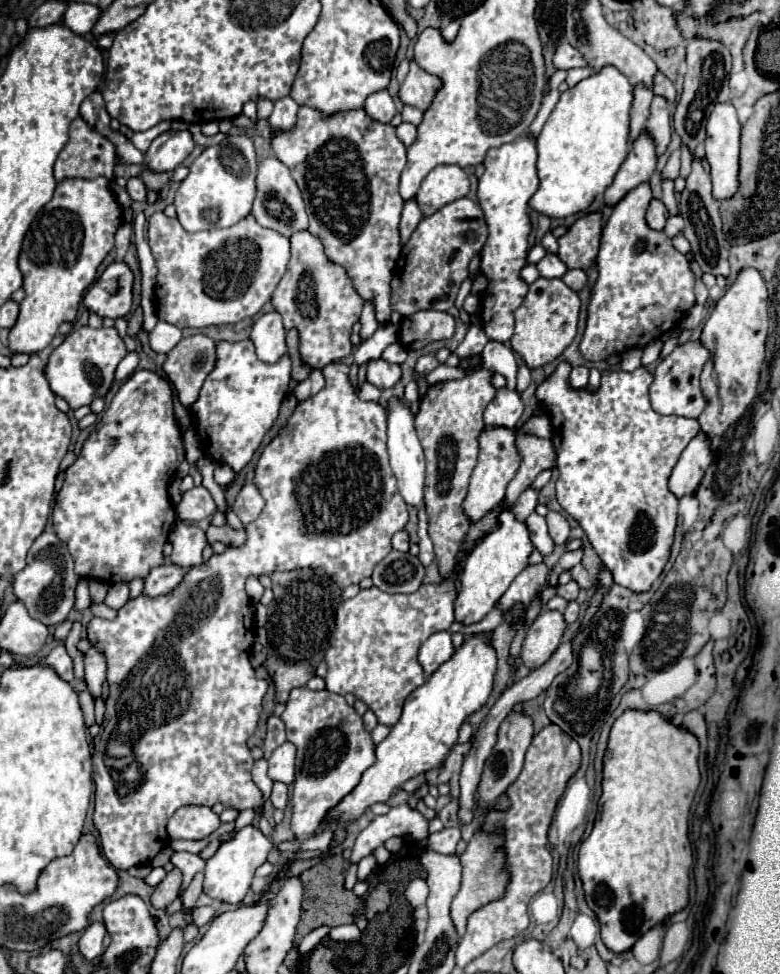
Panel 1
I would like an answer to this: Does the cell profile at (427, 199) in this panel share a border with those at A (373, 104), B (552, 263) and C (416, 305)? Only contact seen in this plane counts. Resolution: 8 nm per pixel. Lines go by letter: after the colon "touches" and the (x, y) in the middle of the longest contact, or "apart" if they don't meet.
A: apart
B: apart
C: touches (444, 206)

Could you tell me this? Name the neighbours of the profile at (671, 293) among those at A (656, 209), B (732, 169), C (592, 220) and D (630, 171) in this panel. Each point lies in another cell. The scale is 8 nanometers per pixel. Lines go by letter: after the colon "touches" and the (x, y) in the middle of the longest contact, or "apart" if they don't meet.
A: touches (646, 219)
B: apart
C: touches (599, 245)
D: touches (628, 192)

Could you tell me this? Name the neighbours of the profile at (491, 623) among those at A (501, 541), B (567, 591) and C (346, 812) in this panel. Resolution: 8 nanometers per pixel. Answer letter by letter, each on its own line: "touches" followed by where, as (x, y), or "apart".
A: touches (473, 622)
B: apart
C: touches (478, 633)

